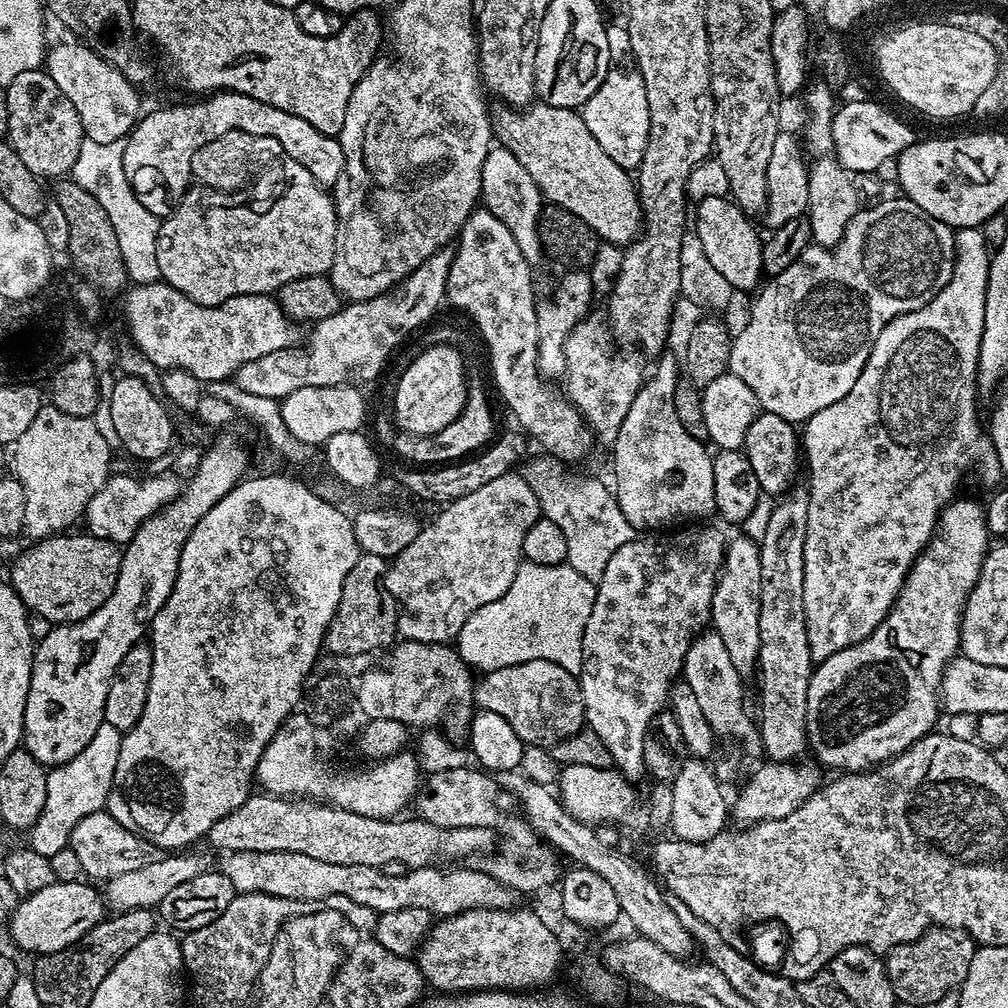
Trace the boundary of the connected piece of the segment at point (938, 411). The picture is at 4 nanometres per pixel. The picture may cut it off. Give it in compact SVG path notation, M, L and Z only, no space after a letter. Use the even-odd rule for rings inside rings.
M957 228L955 237L956 262L950 282L926 306L890 321L878 334L850 394L834 402L834 406L818 410L802 425L806 472L808 468L802 602L806 606L810 654L816 662L862 642L886 618L908 571L933 539L940 513L957 495L956 483L971 468L980 475L982 483L1001 483L1000 463L991 435L980 429L976 417L976 371L986 318L990 245L980 228Z

